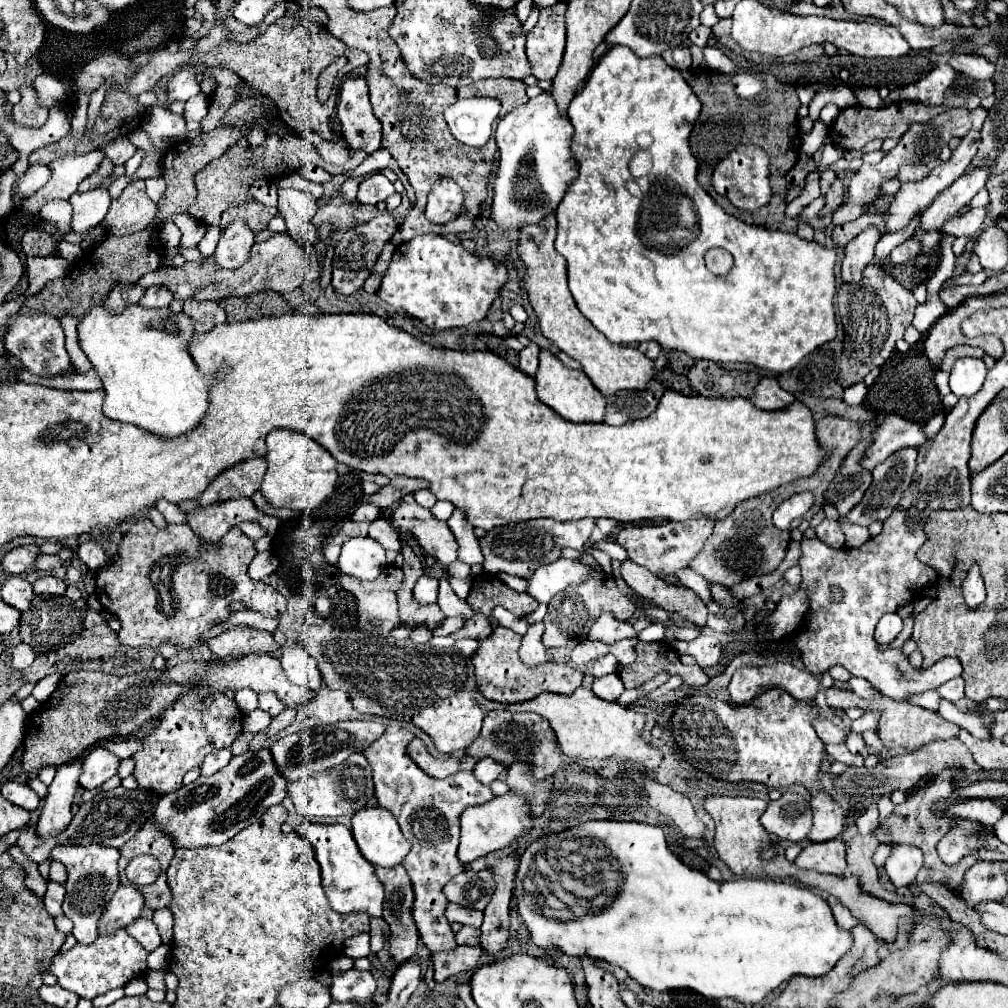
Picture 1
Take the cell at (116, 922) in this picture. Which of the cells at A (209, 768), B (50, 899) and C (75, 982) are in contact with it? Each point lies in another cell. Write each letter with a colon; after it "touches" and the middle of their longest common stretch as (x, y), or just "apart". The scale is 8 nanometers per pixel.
A: apart
B: apart
C: touches (113, 933)

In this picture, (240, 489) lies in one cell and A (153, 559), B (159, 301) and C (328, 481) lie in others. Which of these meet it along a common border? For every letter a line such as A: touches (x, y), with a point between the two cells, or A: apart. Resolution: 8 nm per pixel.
A: apart
B: apart
C: touches (265, 472)

